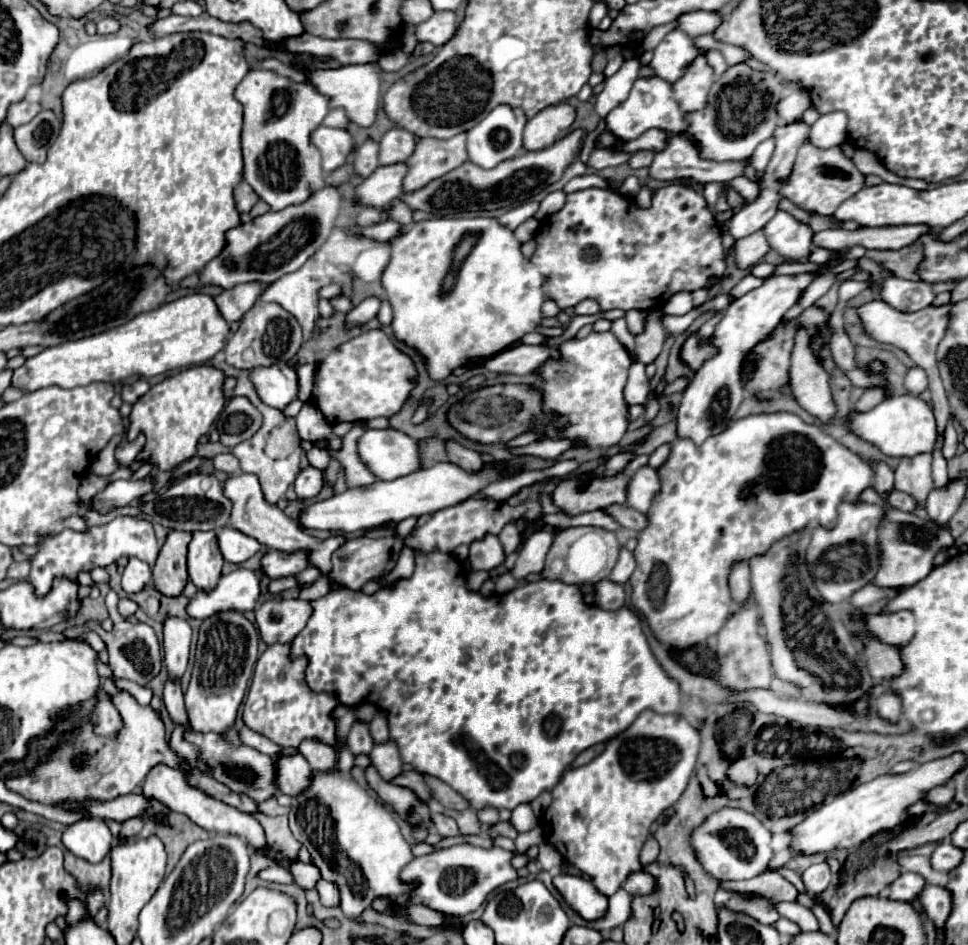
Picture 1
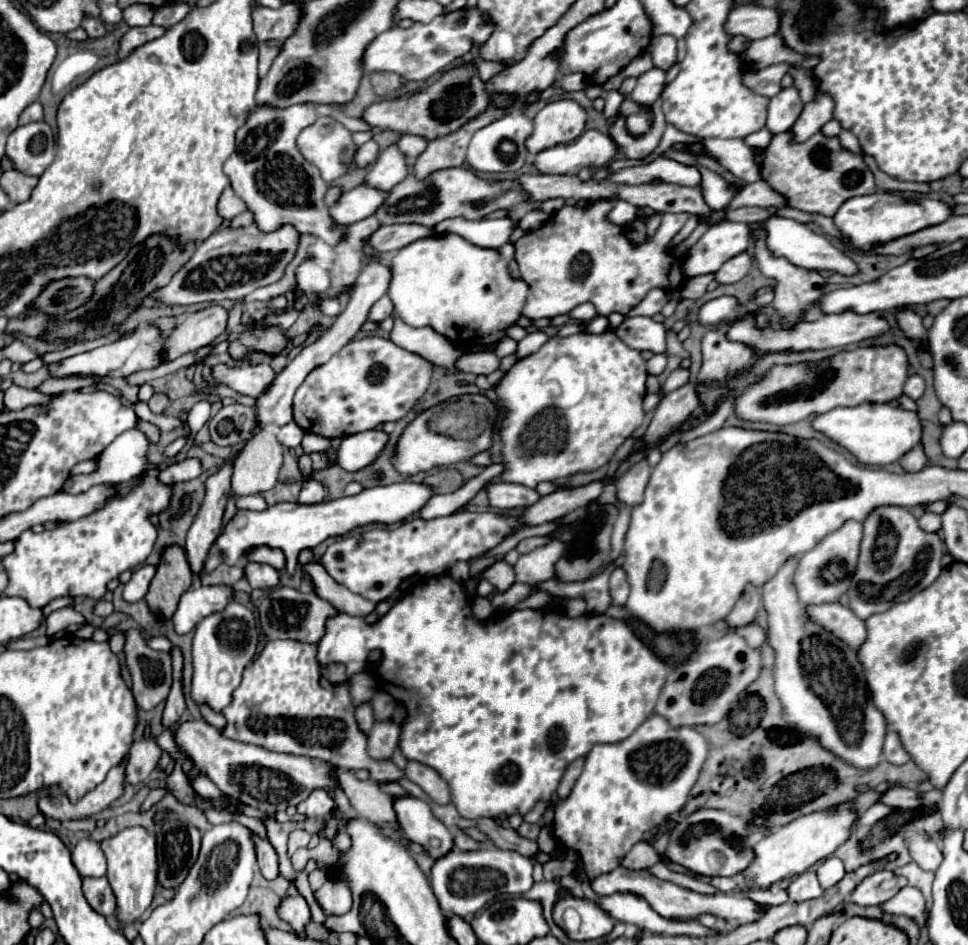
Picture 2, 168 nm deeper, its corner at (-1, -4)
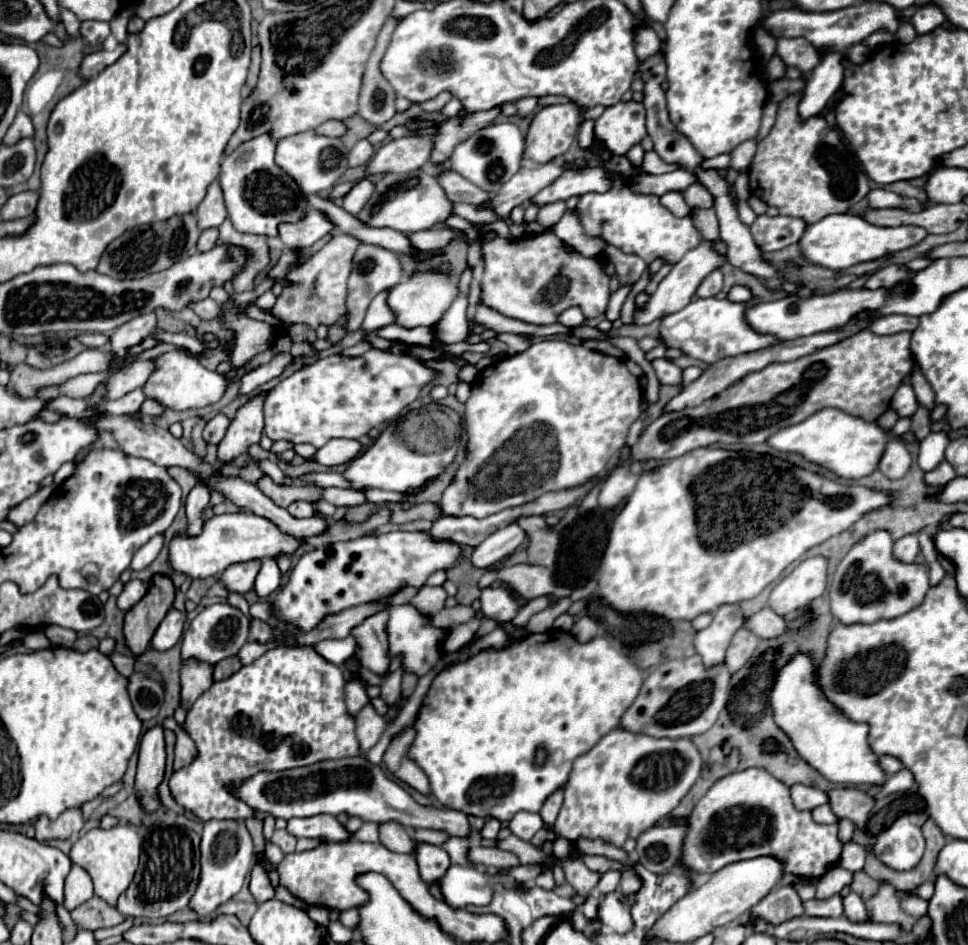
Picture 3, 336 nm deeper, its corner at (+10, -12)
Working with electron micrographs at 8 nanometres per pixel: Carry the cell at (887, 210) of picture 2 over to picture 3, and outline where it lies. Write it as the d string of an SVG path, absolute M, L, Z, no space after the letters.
M831 214L831 216L825 216L823 220L811 224L805 230L803 238L799 240L799 250L809 264L823 266L829 270L841 270L841 268L849 268L859 262L879 260L885 254L891 254L897 250L911 248L911 246L919 244L925 236L927 236L927 230L919 228L919 226L879 228L879 226L873 226L853 214Z

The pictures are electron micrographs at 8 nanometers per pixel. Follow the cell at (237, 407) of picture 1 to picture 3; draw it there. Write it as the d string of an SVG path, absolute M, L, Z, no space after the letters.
M217 414L215 418L211 418L211 420L207 422L207 426L205 426L205 430L203 430L203 438L205 438L205 442L207 442L207 444L219 444L219 442L223 440L227 428L229 428L229 420L227 420L227 416Z

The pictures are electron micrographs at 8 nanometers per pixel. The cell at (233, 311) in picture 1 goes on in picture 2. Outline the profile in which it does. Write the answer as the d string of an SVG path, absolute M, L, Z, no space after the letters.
M212 304L194 314L186 314L178 328L166 340L166 360L174 360L186 352L192 352L200 346L212 344L220 334L226 332L228 310Z

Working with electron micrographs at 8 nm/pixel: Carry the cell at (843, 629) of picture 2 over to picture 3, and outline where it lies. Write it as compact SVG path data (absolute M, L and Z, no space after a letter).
M761 608L759 612L755 612L745 620L745 626L747 630L751 630L761 638L775 638L783 634L783 630L787 628L787 622L783 620L783 616L775 614L771 608Z

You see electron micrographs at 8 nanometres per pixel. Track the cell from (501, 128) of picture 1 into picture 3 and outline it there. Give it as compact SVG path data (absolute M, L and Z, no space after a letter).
M511 122L493 124L473 132L467 140L459 142L449 158L449 164L455 172L459 172L465 180L473 182L481 190L497 192L521 168L523 150L525 150L525 140L515 124Z

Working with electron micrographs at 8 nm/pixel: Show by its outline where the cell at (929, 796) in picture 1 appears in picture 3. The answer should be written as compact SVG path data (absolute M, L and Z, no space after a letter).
M833 788L825 792L829 798L829 806L837 818L847 818L855 822L861 830L869 818L873 808L873 798L855 788Z

